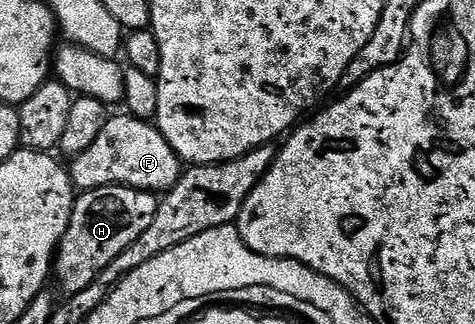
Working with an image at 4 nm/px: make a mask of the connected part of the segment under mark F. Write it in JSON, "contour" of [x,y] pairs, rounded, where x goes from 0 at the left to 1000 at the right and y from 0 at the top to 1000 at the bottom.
{"contour":[[[274,355],[257,358],[227,358],[204,429],[189,435],[177,457],[183,463],[145,509],[149,568],[177,586],[208,583],[217,571],[269,571],[274,583],[312,590],[362,583],[389,522],[387,500],[377,494],[347,417],[339,417],[320,377]]]}

